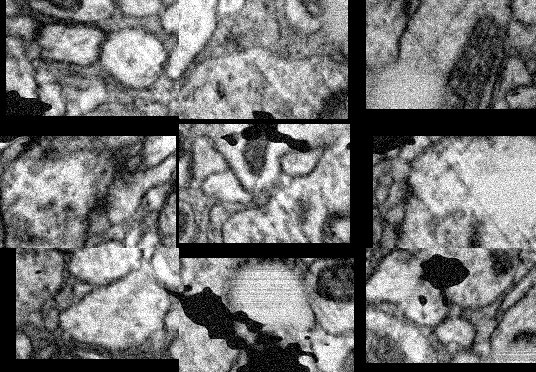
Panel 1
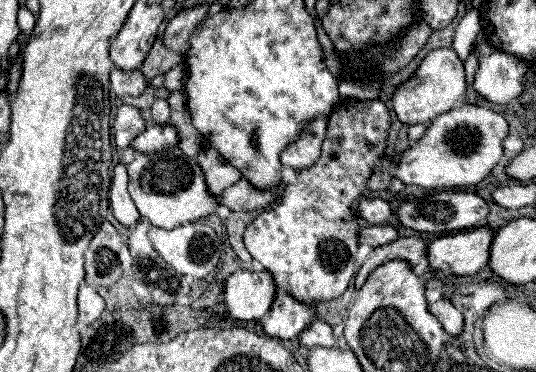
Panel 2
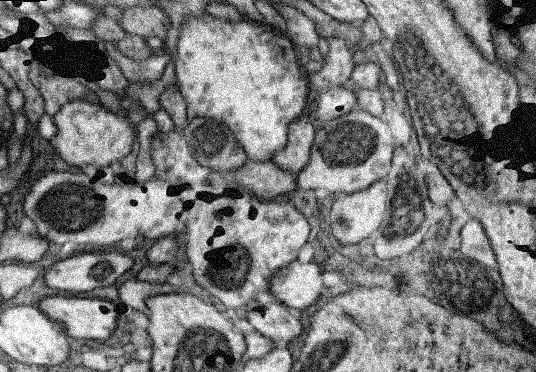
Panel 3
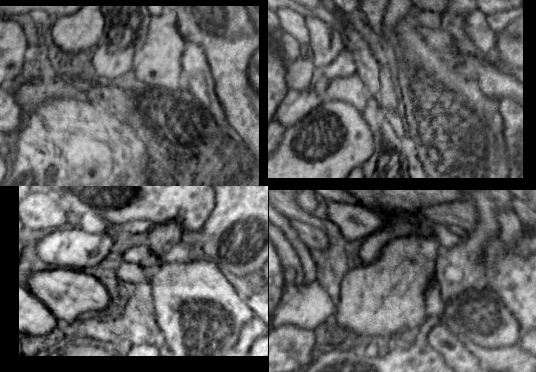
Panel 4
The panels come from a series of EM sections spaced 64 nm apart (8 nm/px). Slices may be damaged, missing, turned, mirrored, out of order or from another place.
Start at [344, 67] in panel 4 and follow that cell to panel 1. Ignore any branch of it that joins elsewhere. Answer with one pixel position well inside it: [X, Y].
[513, 75]

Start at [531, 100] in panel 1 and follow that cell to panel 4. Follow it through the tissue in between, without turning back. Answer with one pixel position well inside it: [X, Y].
[298, 102]

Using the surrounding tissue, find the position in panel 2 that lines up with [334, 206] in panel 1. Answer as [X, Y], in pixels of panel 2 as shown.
[346, 190]

